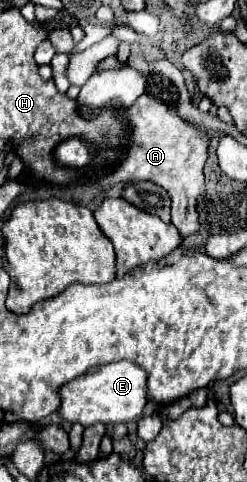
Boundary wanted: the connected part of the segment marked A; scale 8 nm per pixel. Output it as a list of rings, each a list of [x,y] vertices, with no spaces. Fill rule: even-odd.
[[[143,95],[127,109],[127,119],[131,123],[131,147],[125,157],[115,165],[113,171],[99,173],[89,181],[99,187],[109,187],[119,181],[153,181],[167,189],[171,197],[171,223],[179,229],[181,237],[189,237],[199,229],[199,217],[195,211],[197,197],[203,197],[203,165],[207,161],[209,135],[195,129],[191,123],[183,121],[179,115],[169,113],[167,105]]]

